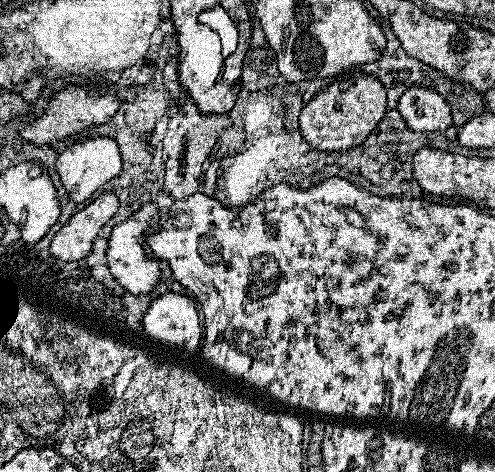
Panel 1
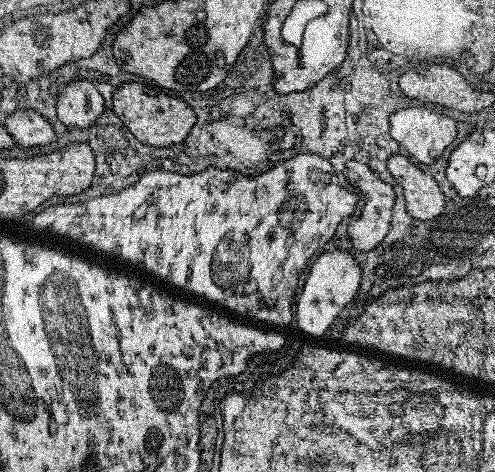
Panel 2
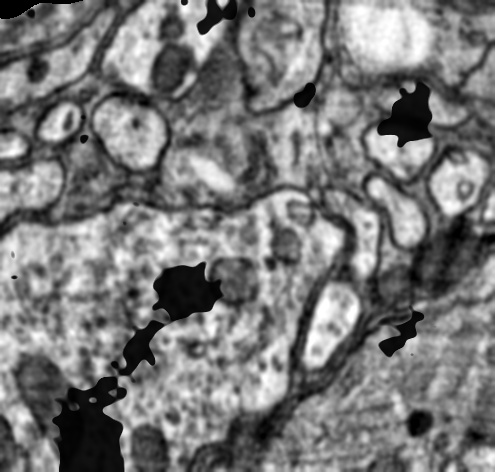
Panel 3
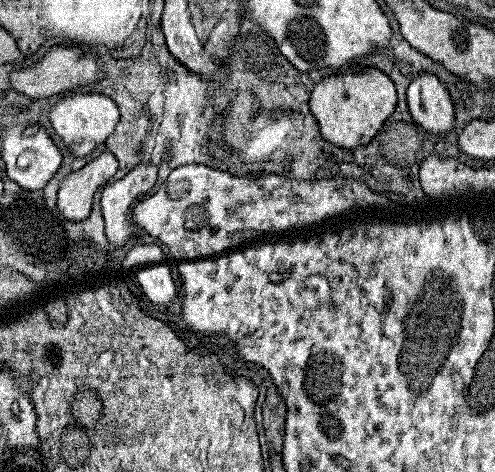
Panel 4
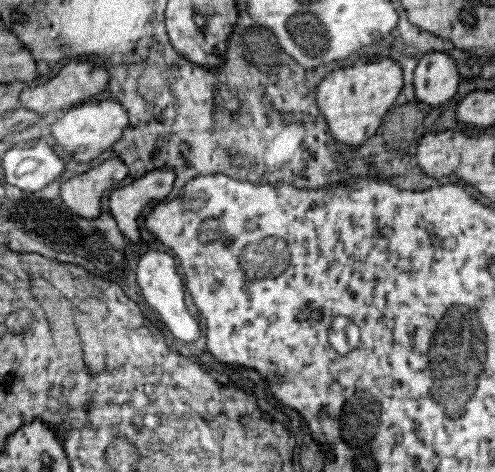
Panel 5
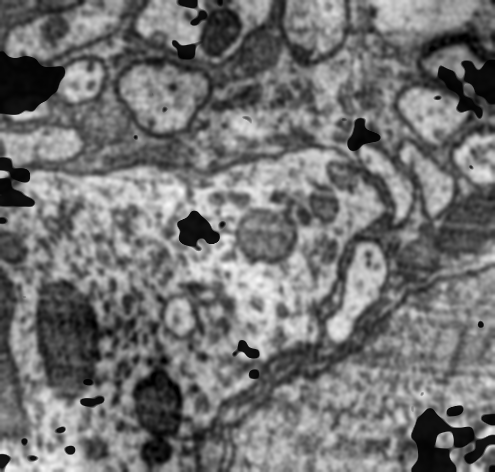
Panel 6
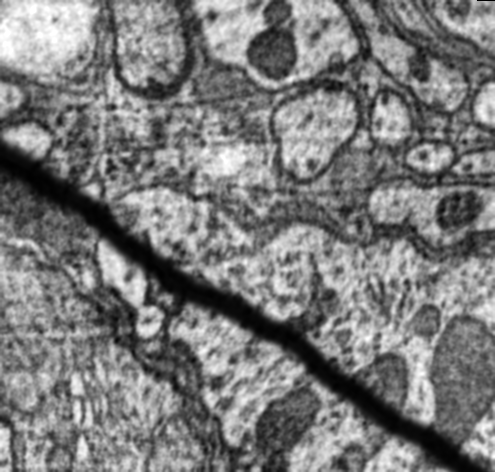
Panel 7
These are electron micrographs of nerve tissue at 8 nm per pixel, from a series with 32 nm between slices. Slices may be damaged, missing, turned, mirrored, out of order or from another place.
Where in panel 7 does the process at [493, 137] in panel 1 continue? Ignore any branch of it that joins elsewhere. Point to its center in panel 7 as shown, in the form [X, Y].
[427, 159]

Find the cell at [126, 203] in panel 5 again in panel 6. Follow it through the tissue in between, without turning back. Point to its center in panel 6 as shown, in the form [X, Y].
[400, 189]

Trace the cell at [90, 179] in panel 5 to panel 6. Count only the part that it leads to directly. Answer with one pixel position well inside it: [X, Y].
[436, 189]

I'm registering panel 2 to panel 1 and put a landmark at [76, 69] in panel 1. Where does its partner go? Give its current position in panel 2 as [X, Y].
[430, 53]

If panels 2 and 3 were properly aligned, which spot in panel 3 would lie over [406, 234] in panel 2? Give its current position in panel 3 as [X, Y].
[394, 268]

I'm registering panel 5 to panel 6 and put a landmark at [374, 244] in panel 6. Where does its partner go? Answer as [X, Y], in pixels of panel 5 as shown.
[151, 252]

